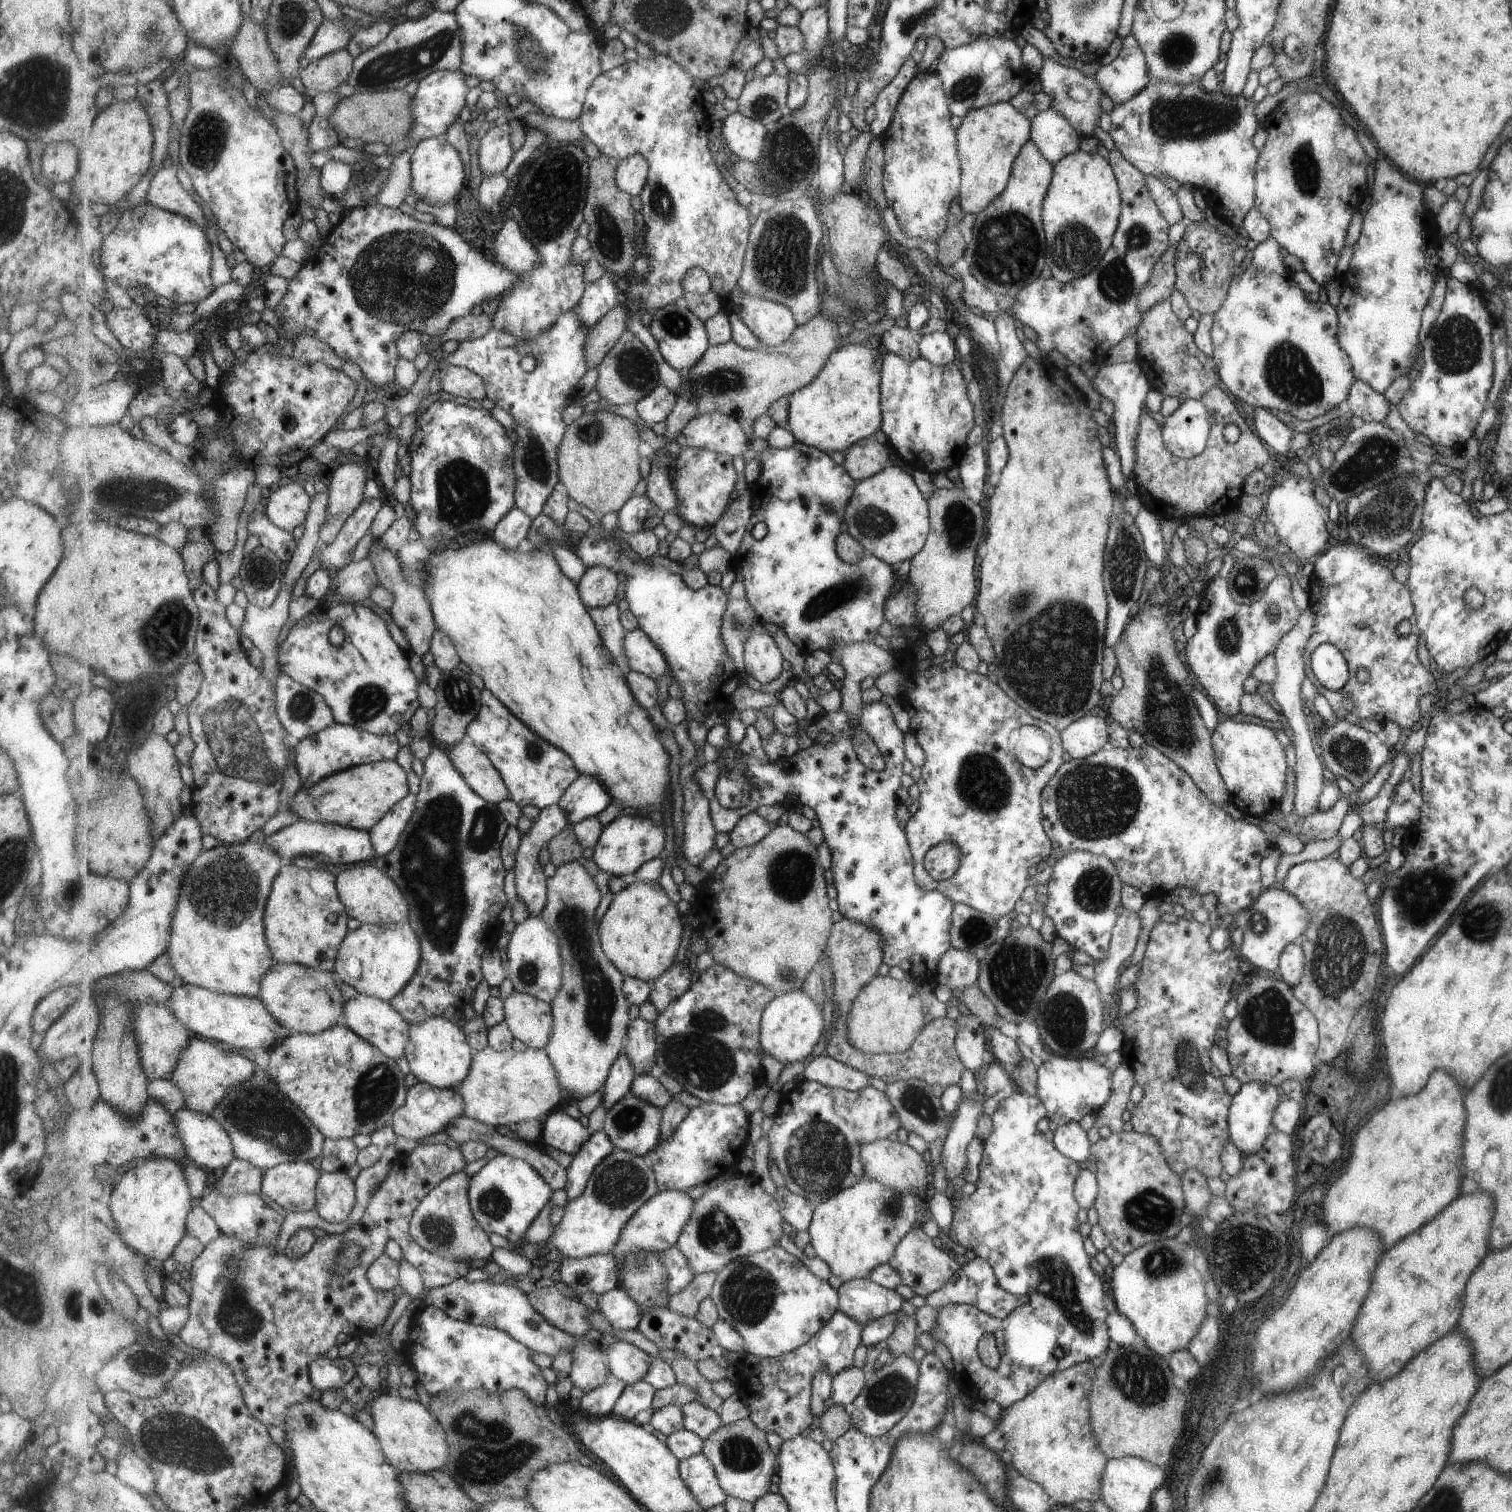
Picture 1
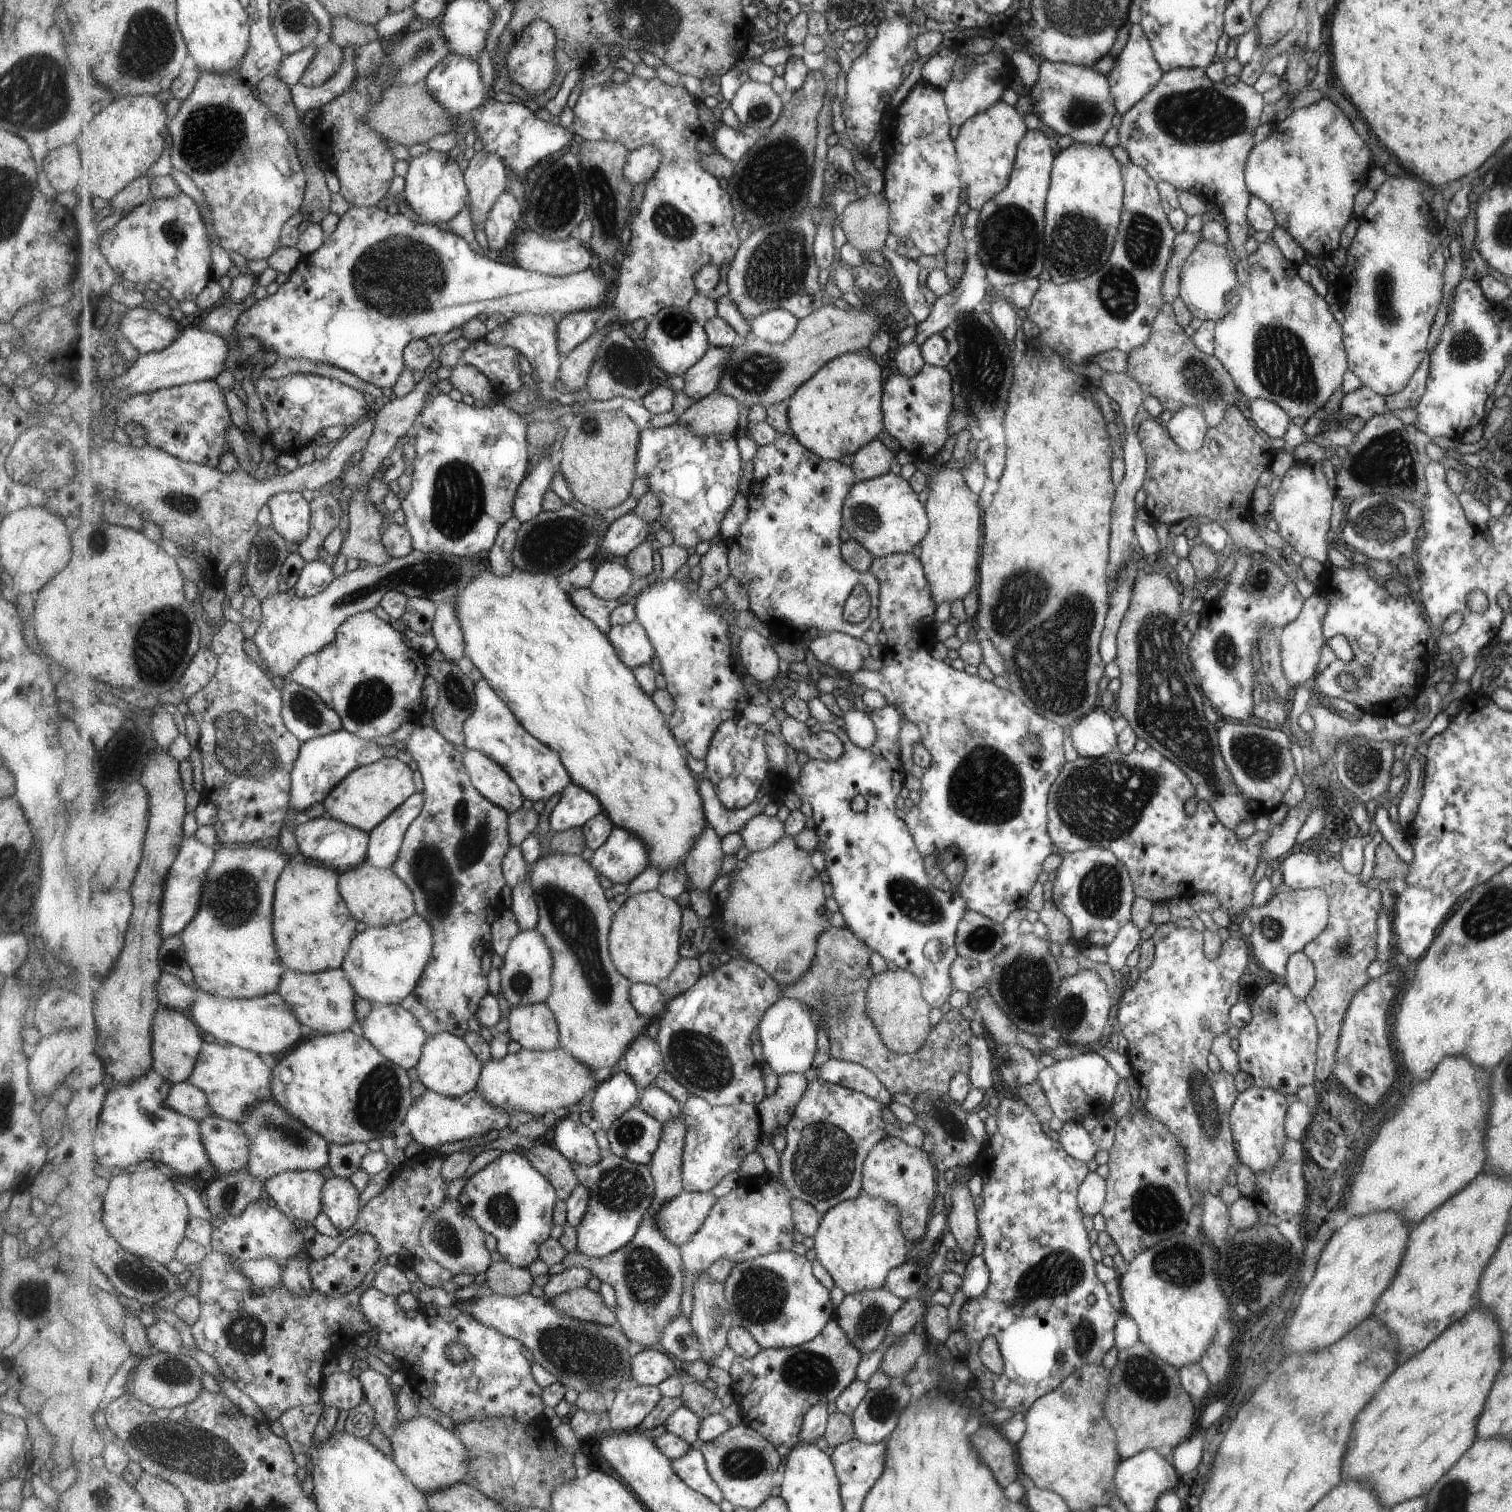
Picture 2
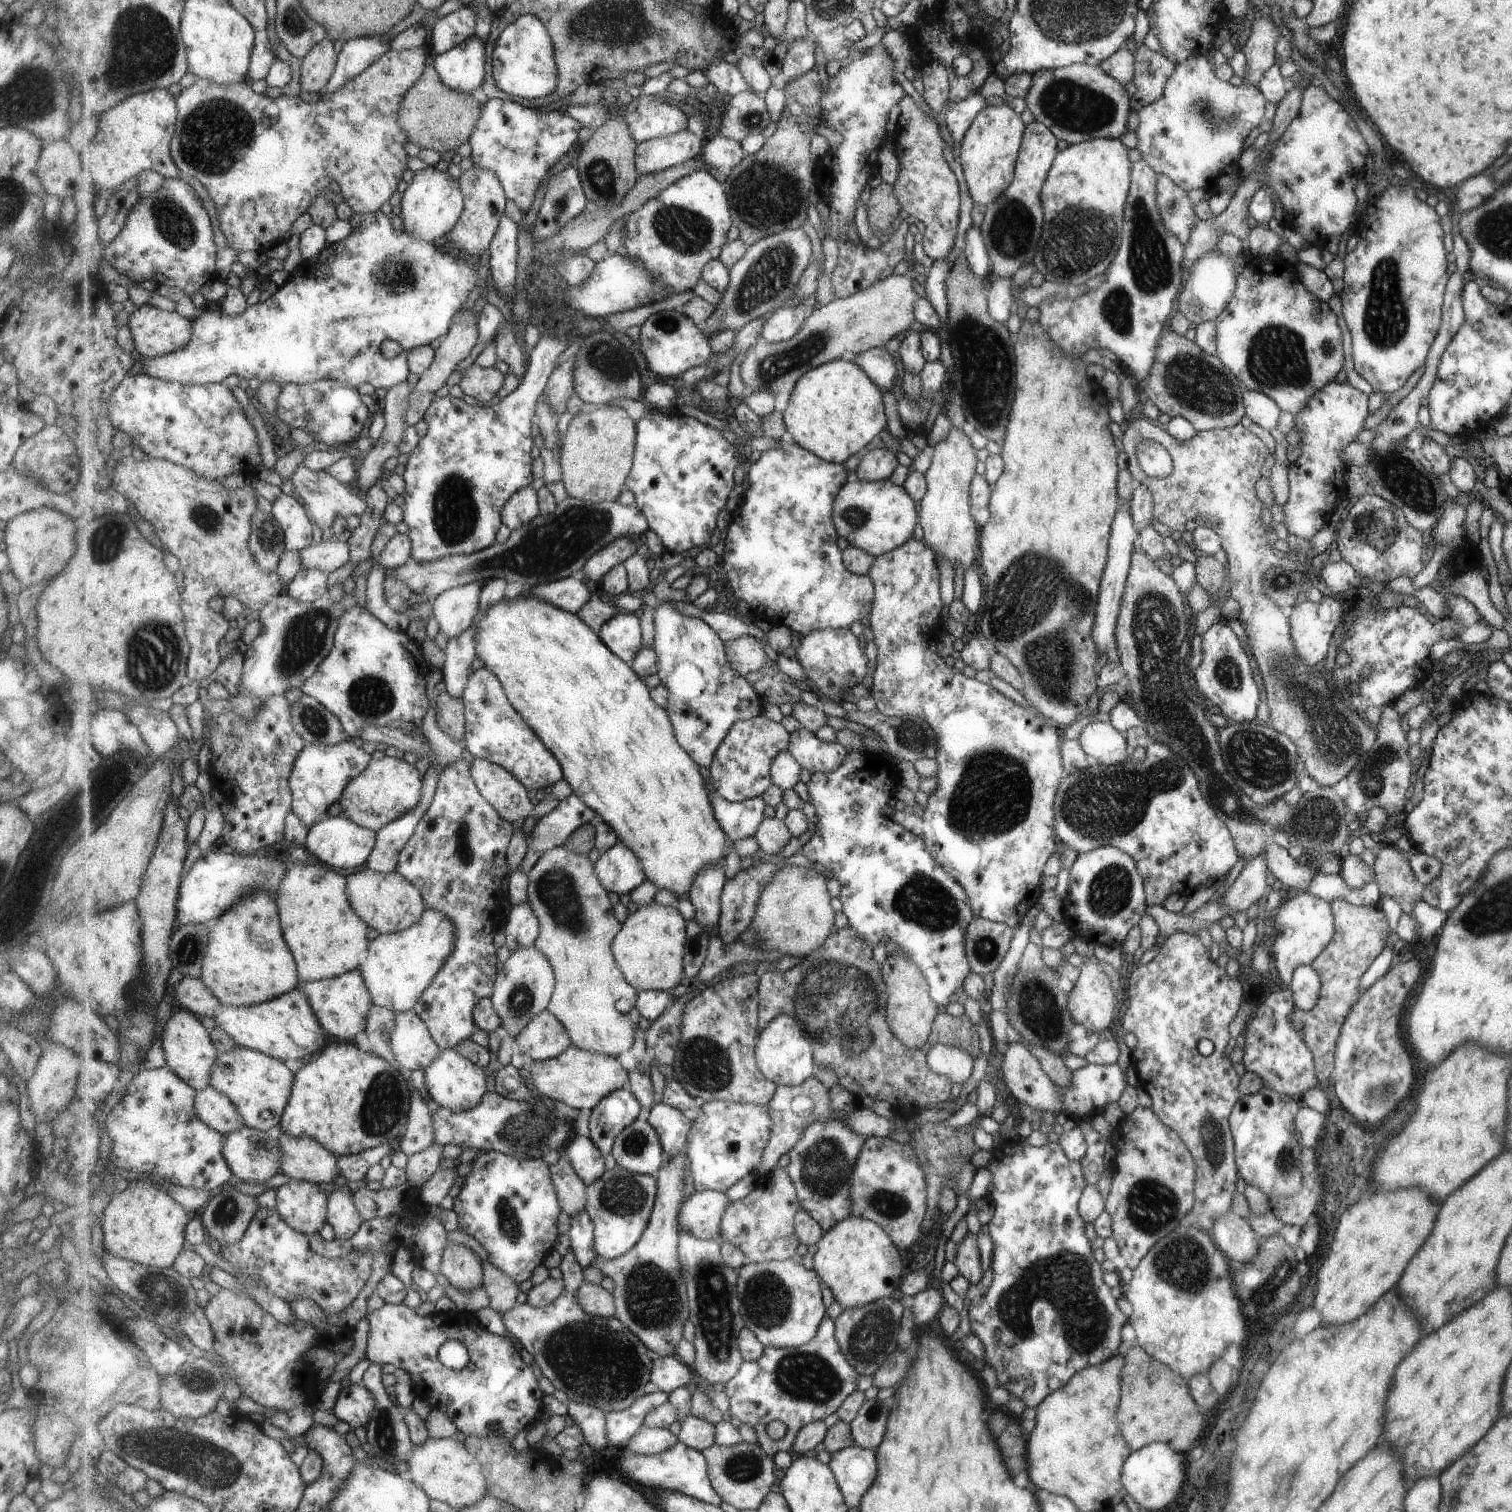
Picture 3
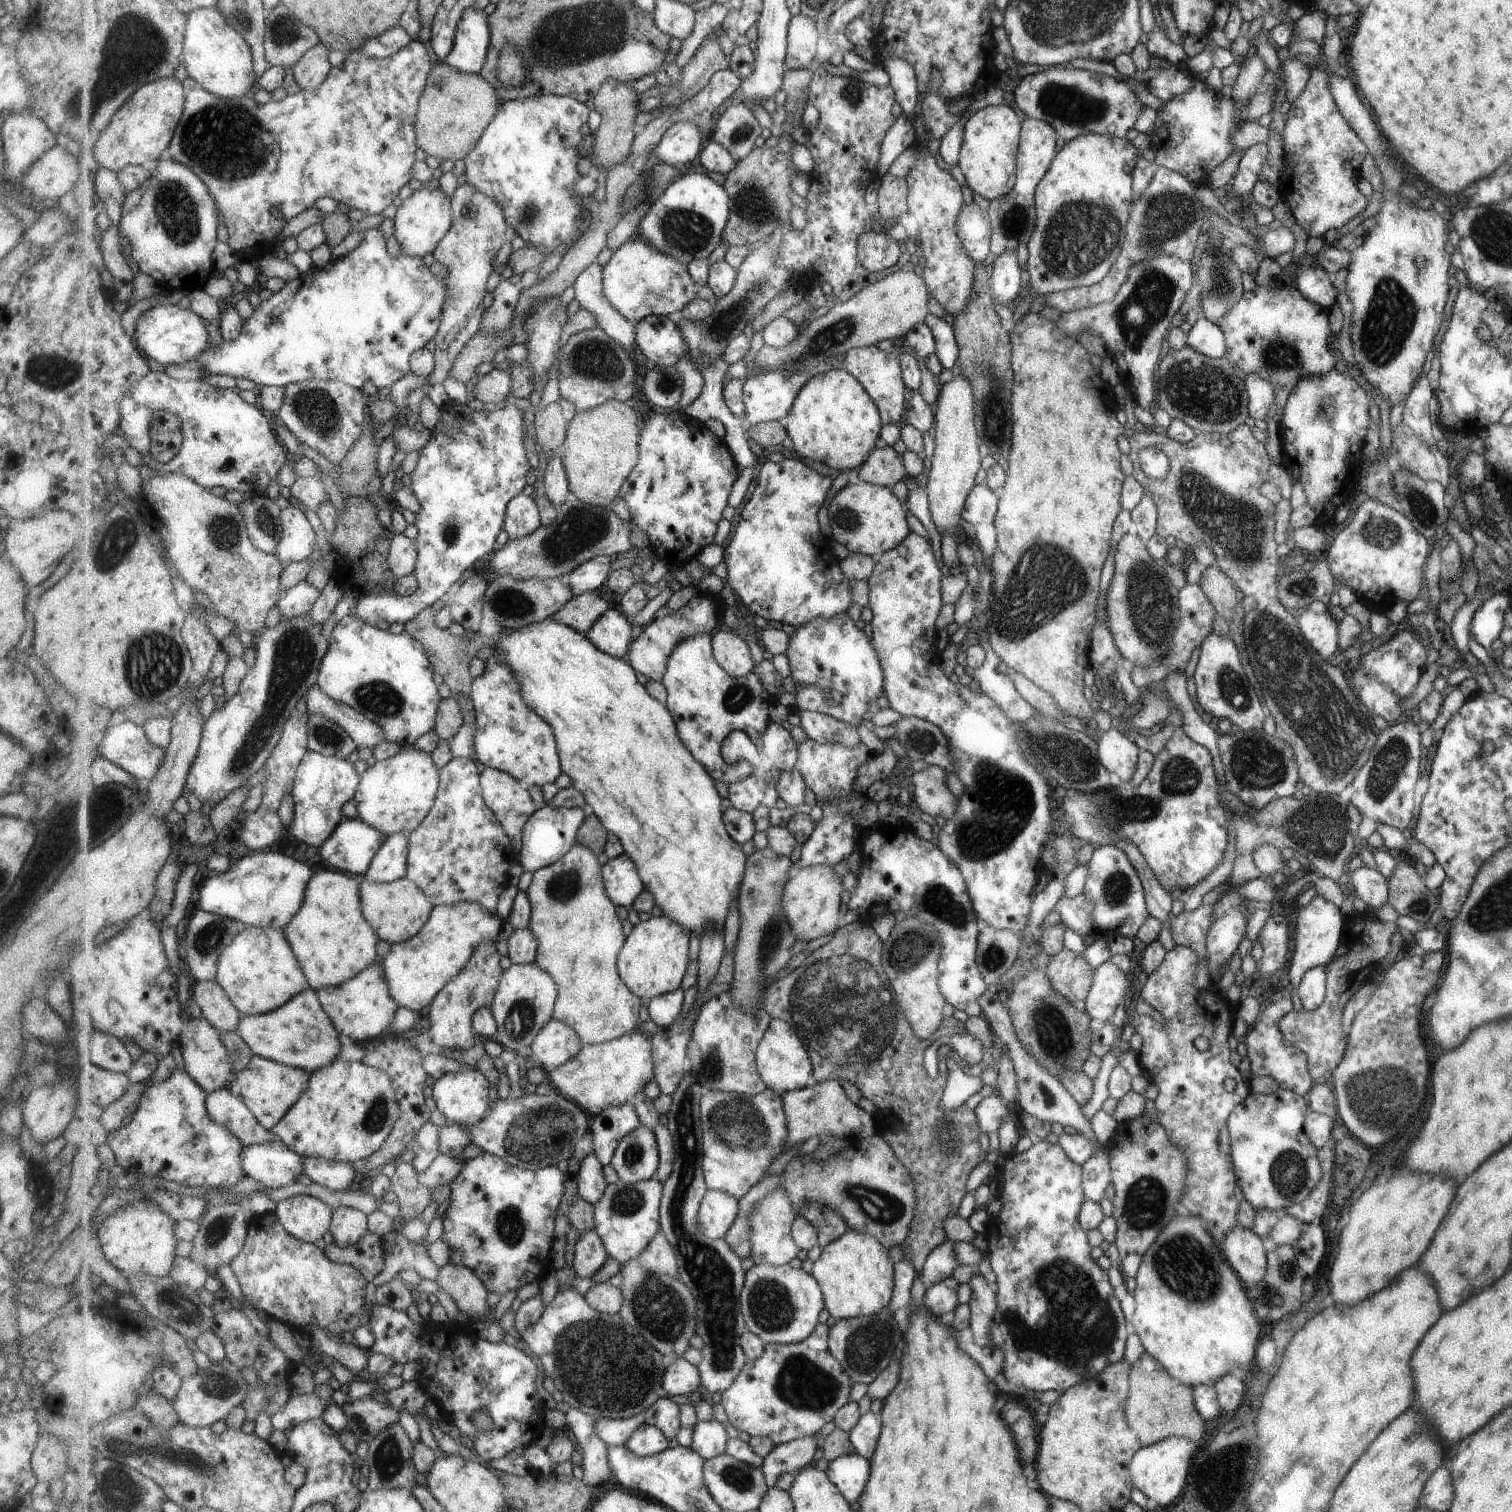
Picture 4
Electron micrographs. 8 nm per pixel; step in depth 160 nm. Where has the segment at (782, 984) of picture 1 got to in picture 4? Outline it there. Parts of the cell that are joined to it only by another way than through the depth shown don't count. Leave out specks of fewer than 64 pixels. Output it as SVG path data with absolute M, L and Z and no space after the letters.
M813 865L793 873L793 878L788 880L785 887L784 909L798 940L815 940L838 930L842 925L840 910L843 890L841 876L837 876L829 865Z

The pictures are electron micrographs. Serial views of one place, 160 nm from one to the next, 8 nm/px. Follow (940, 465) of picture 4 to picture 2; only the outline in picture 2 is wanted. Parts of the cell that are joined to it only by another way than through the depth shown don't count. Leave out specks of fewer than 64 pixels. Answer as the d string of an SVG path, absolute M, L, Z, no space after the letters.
M944 465L934 473L929 481L928 495L925 508L928 511L928 530L925 531L919 545L919 560L924 569L926 580L930 584L934 603L941 604L943 601L962 600L967 592L975 586L977 572L977 548L981 540L981 516L977 508L977 493L971 494L972 489L967 488L963 472L959 467L947 468Z

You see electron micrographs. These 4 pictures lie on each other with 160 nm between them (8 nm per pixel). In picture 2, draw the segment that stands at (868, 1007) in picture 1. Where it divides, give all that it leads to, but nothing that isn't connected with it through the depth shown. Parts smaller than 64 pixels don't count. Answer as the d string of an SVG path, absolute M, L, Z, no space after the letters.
M886 969L872 978L868 994L868 1015L877 1025L880 1035L890 1051L911 1054L920 1050L927 1040L927 1032L932 1030L929 1024L929 1004L921 998L919 979L905 969Z

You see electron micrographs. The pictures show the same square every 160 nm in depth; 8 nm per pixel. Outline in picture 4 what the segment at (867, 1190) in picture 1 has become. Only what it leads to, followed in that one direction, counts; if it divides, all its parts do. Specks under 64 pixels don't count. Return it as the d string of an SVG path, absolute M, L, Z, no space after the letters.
M850 1228L843 1236L823 1248L820 1257L813 1264L812 1275L820 1281L826 1308L836 1321L876 1315L885 1310L885 1304L889 1302L893 1290L893 1262L887 1258L887 1247L875 1235Z

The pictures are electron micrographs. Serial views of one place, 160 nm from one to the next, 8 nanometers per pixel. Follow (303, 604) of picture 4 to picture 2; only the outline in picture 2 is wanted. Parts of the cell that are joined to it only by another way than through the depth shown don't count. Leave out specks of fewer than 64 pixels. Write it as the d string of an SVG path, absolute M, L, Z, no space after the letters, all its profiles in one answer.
M320 558L306 562L294 585L295 594L301 598L315 596L323 592L335 579L333 567L327 562Z

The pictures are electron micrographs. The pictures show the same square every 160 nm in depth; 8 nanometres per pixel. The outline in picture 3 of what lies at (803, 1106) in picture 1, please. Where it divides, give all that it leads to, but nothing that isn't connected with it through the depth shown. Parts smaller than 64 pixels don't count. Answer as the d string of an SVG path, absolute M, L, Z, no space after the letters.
M841 1084L830 1088L829 1094L832 1098L832 1107L836 1112L836 1116L830 1121L822 1119L806 1127L800 1140L788 1152L790 1163L787 1166L790 1177L797 1187L801 1208L810 1212L821 1223L825 1232L852 1214L852 1198L850 1197L852 1174L865 1141L868 1139L848 1126L848 1118L861 1106L860 1096L847 1090Z

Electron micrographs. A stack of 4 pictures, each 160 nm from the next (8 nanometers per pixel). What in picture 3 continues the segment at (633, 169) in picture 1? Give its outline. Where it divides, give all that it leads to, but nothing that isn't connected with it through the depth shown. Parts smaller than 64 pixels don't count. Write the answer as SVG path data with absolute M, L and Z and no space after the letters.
M685 129L639 143L636 163L641 174L656 173L701 155L703 138Z

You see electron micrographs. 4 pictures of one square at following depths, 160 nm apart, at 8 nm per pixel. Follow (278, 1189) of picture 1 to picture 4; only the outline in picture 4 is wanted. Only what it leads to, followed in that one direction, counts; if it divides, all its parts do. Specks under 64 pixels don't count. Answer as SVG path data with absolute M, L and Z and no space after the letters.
M294 1195L279 1201L275 1212L289 1234L317 1244L330 1232L334 1209L317 1198Z

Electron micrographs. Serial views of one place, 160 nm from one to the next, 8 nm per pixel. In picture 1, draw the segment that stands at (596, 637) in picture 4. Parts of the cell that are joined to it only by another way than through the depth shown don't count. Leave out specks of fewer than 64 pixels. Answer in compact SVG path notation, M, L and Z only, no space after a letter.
M641 628L628 631L624 640L628 670L644 673L657 679L670 673L670 667L663 653L653 639Z

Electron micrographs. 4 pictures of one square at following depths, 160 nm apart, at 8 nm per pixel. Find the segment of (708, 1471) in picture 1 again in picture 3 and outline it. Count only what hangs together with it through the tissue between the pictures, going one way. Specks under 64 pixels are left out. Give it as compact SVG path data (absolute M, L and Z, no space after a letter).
M679 1441L669 1450L656 1455L640 1455L625 1449L621 1456L623 1456L621 1472L628 1478L632 1478L637 1484L648 1486L652 1490L666 1489L667 1491L682 1492L718 1507L723 1504L724 1500L719 1496L708 1475L708 1460L704 1452L691 1448L684 1442Z

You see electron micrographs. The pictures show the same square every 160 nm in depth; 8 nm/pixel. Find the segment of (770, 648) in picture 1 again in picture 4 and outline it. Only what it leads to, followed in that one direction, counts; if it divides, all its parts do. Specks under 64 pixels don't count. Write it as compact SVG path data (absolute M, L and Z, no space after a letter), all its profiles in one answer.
M721 627L713 636L712 643L718 663L732 677L744 677L754 670L751 648L735 630Z

